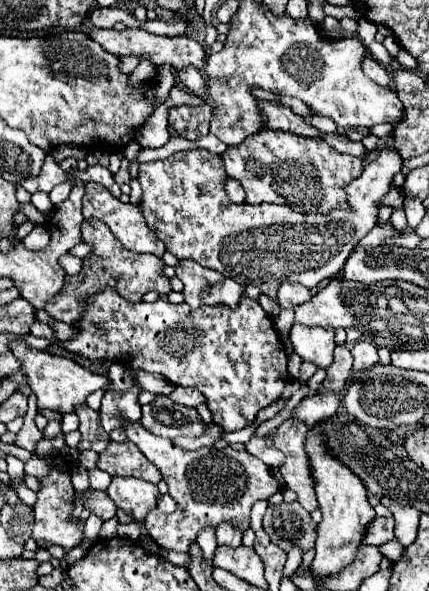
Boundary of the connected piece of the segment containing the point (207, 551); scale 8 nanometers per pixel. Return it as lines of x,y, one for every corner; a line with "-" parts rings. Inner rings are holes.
202,530
202,532
198,534
196,542
200,544
206,562
212,564
212,554
214,554
214,550
216,550
216,536
214,536
214,530

